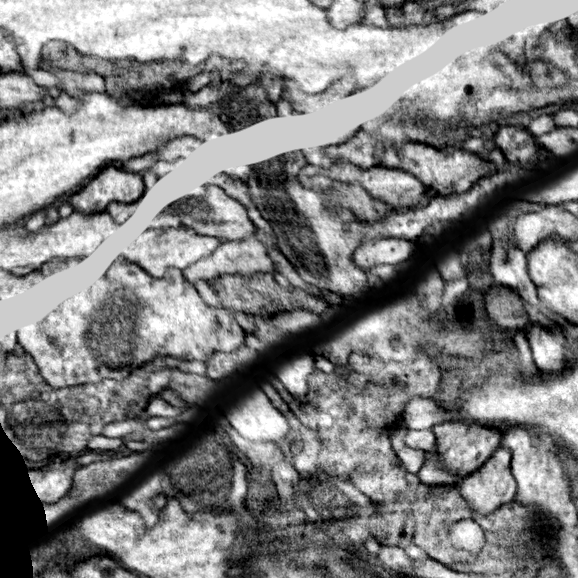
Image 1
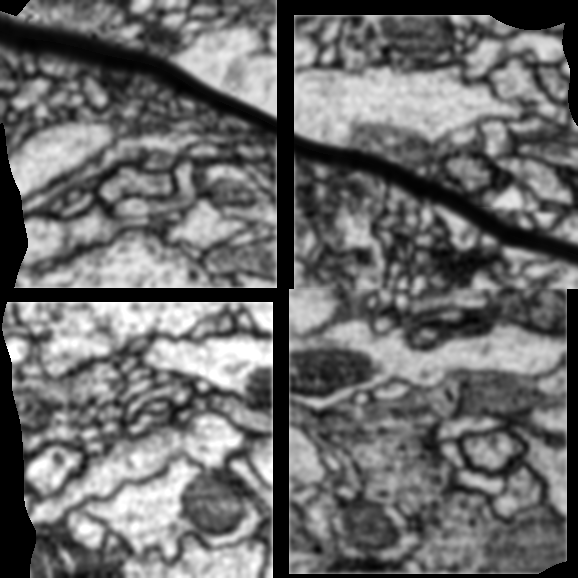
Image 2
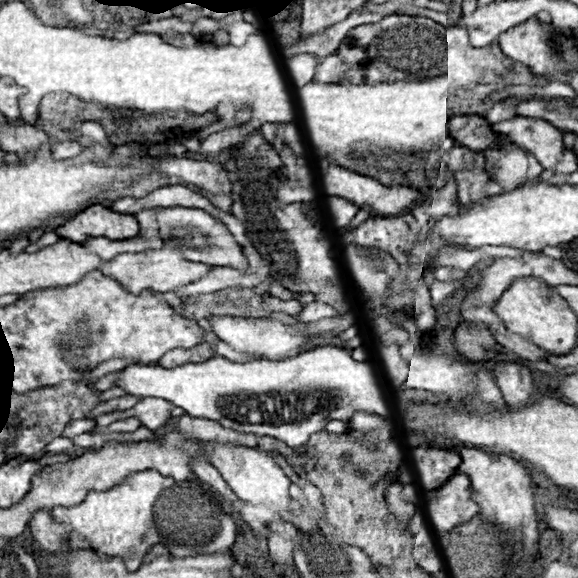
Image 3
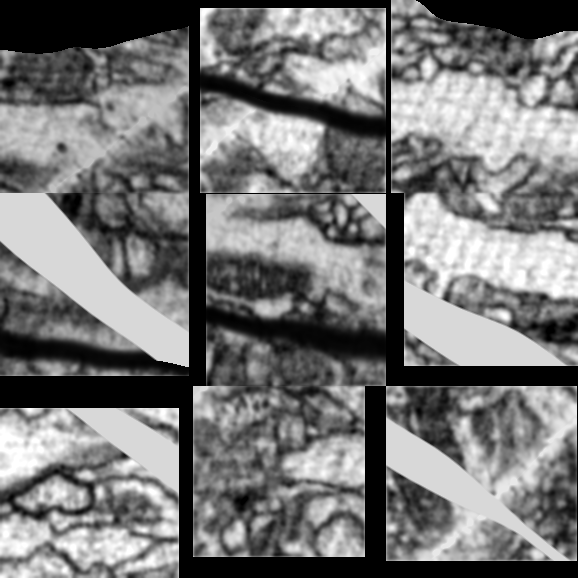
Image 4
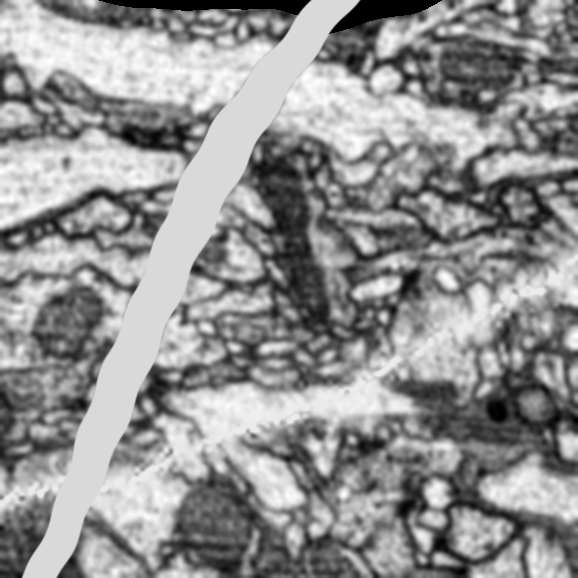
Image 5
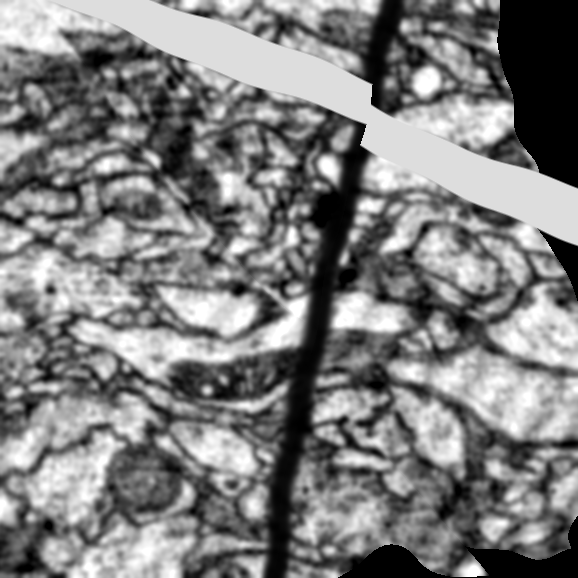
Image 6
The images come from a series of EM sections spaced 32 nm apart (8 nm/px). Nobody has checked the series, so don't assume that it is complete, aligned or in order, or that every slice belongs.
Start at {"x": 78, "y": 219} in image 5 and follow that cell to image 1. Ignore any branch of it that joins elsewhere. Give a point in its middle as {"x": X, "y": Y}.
{"x": 110, "y": 185}

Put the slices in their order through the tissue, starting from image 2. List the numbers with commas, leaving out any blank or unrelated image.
2, 6, 3, 4, 1, 5

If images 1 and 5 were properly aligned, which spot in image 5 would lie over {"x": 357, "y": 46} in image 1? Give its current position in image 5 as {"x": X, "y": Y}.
{"x": 391, "y": 114}

